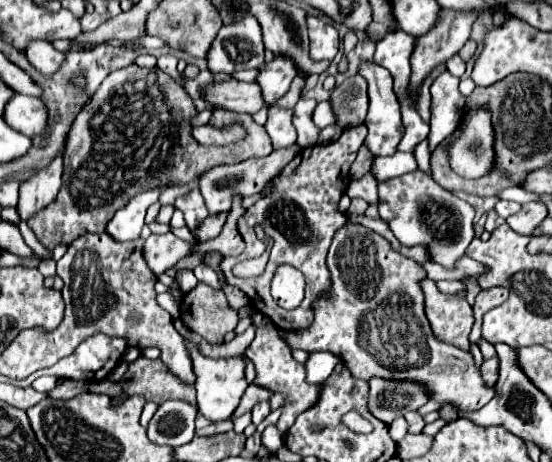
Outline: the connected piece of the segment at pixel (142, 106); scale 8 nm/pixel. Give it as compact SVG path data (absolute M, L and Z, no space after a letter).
M129 65L123 69L117 69L109 73L109 77L101 83L97 93L91 97L91 101L81 109L81 113L75 117L71 133L67 135L67 145L63 153L63 185L57 195L57 199L47 207L45 211L39 211L33 219L29 219L29 227L37 235L37 239L51 251L55 245L69 247L77 237L83 233L101 233L105 231L105 223L113 217L113 211L121 209L127 203L127 197L133 199L133 195L139 195L141 191L157 189L157 187L173 187L191 183L193 179L201 177L209 169L217 165L233 165L241 163L251 157L267 157L273 149L269 143L269 137L265 135L265 129L257 125L249 113L237 113L229 109L217 109L213 111L213 119L209 121L211 127L229 127L233 123L245 127L245 137L229 143L229 145L203 145L193 137L191 117L195 117L199 111L193 105L193 99L187 95L185 89L181 89L167 73L161 69L139 69L137 65Z

